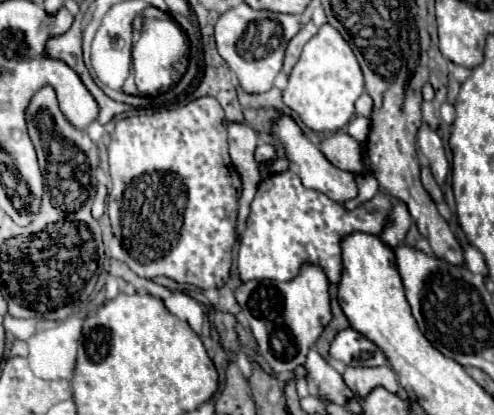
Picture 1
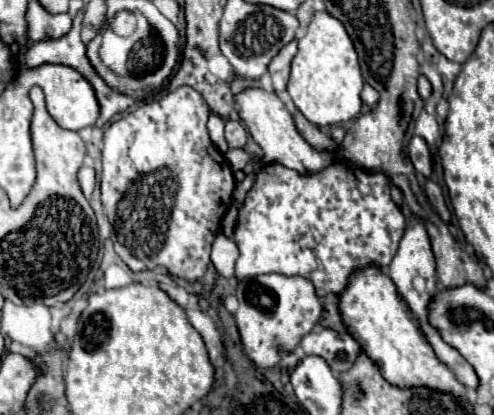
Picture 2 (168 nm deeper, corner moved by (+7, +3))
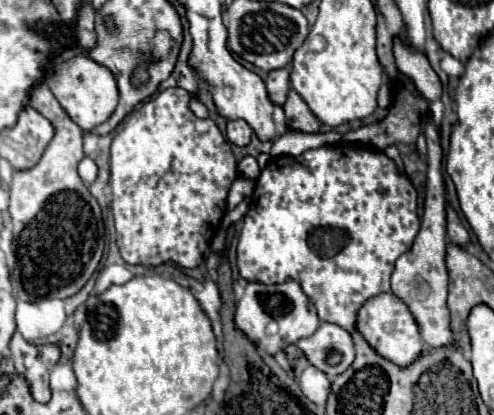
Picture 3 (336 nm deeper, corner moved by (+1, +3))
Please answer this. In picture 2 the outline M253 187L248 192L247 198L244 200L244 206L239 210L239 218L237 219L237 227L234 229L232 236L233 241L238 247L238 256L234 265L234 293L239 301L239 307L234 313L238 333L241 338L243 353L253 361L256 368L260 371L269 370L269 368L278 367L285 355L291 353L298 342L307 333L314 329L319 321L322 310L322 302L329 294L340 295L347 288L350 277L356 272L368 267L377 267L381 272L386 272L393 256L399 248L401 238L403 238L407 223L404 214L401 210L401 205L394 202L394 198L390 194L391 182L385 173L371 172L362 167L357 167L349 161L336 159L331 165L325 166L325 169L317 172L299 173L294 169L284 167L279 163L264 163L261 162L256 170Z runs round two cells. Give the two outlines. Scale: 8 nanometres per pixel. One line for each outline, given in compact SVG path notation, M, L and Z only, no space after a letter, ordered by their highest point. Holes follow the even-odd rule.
M338 159L322 171L311 173L299 173L279 163L261 162L254 180L244 206L238 212L237 227L232 236L238 247L235 281L271 273L301 276L313 283L315 294L323 300L329 294L343 293L356 271L375 266L386 272L407 223L401 205L396 204L390 194L391 182L385 173L367 171Z
M279 273L257 275L236 281L233 292L239 301L234 318L243 353L262 372L278 367L283 357L298 347L301 338L314 329L323 312L313 283L301 276Z

